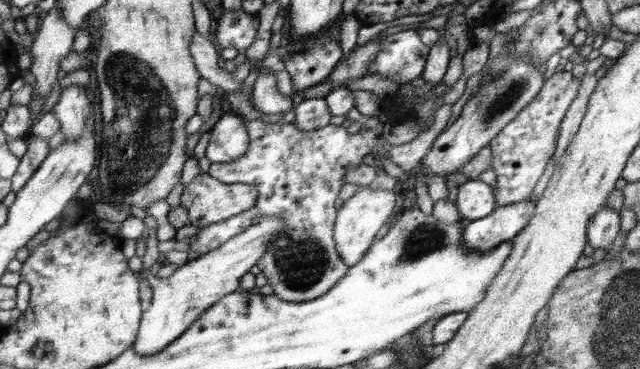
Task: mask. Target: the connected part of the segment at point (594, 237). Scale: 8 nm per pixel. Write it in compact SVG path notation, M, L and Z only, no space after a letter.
M604 205L594 217L587 228L588 244L592 249L608 250L614 242L614 238L620 234L620 213Z

